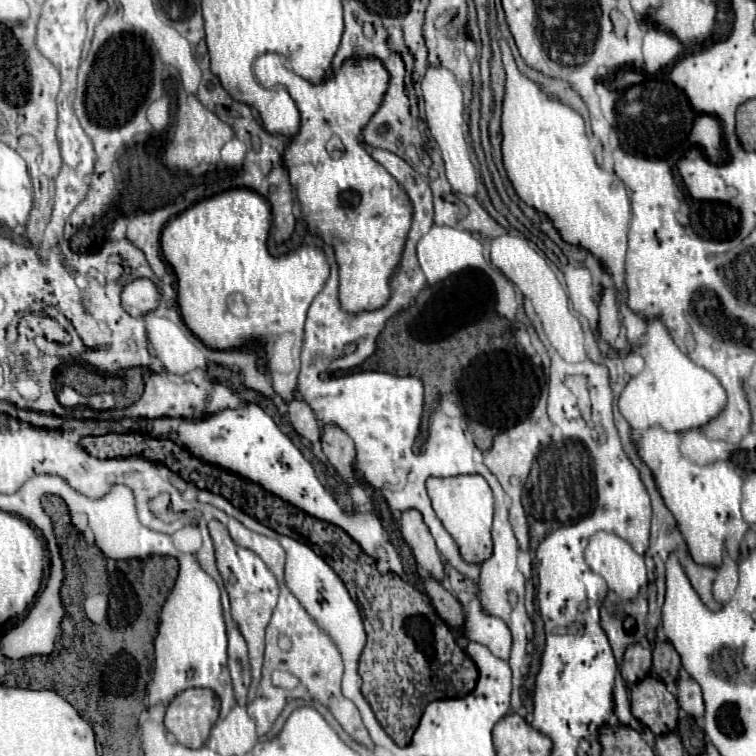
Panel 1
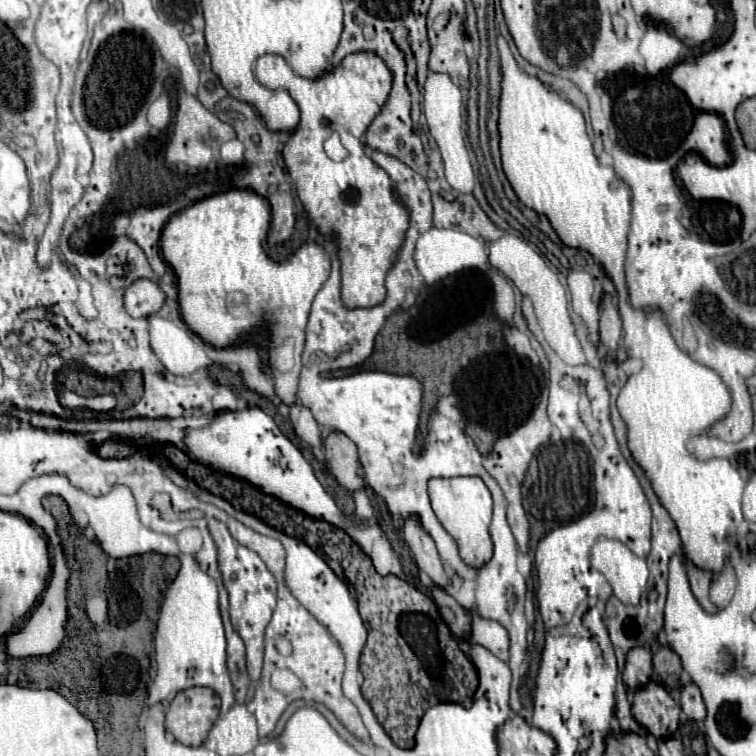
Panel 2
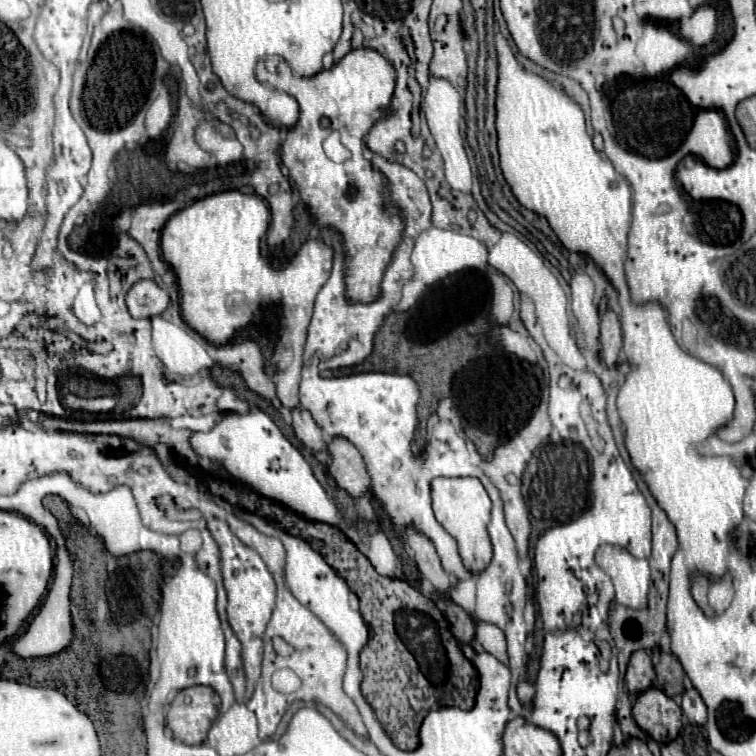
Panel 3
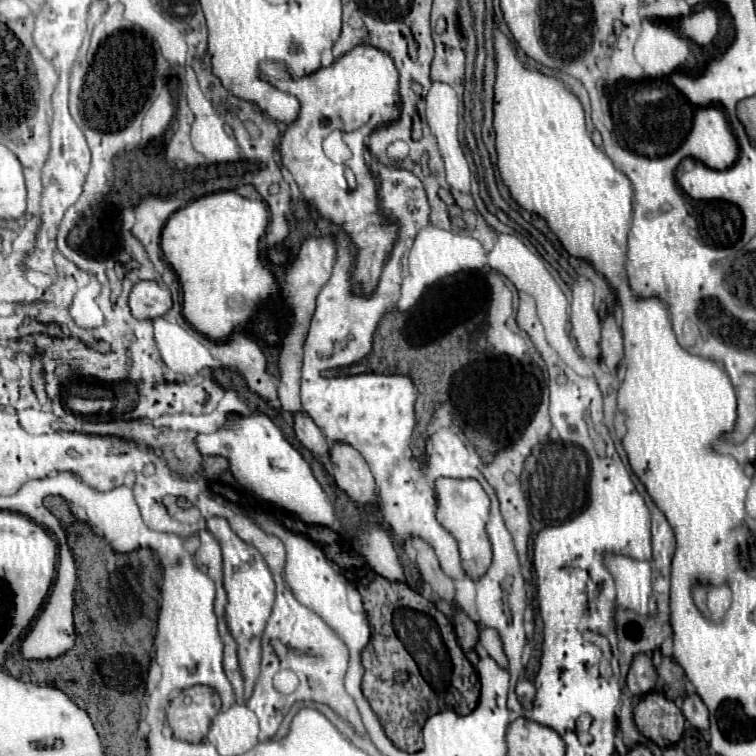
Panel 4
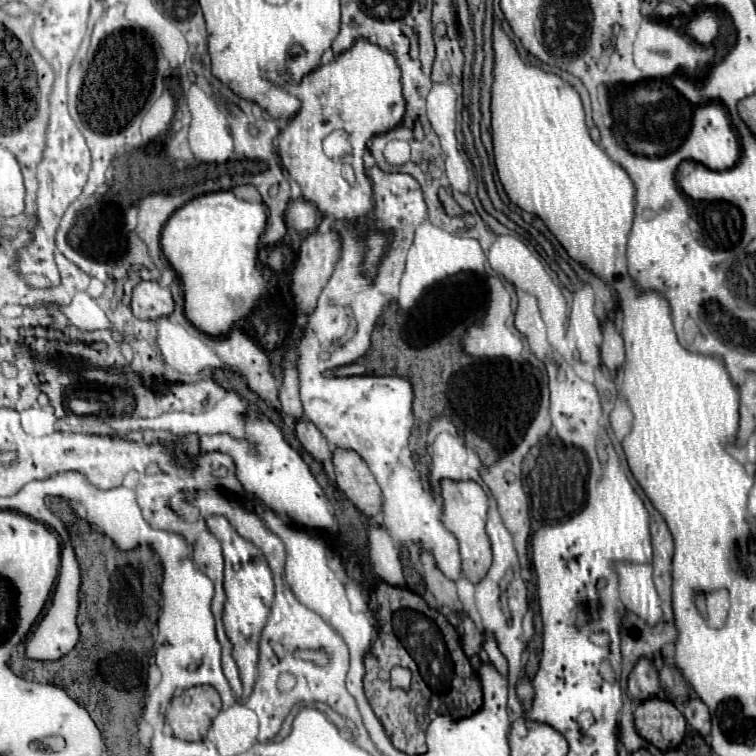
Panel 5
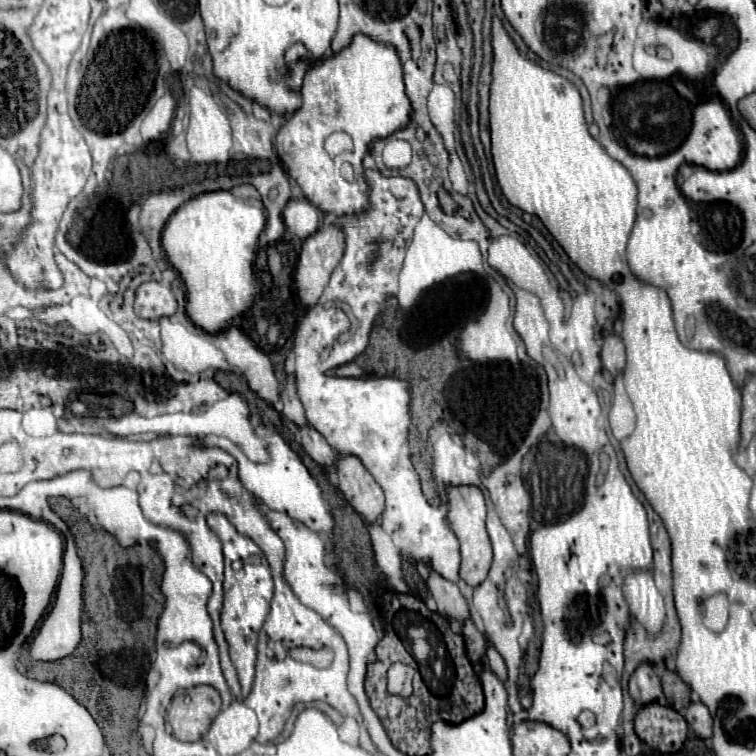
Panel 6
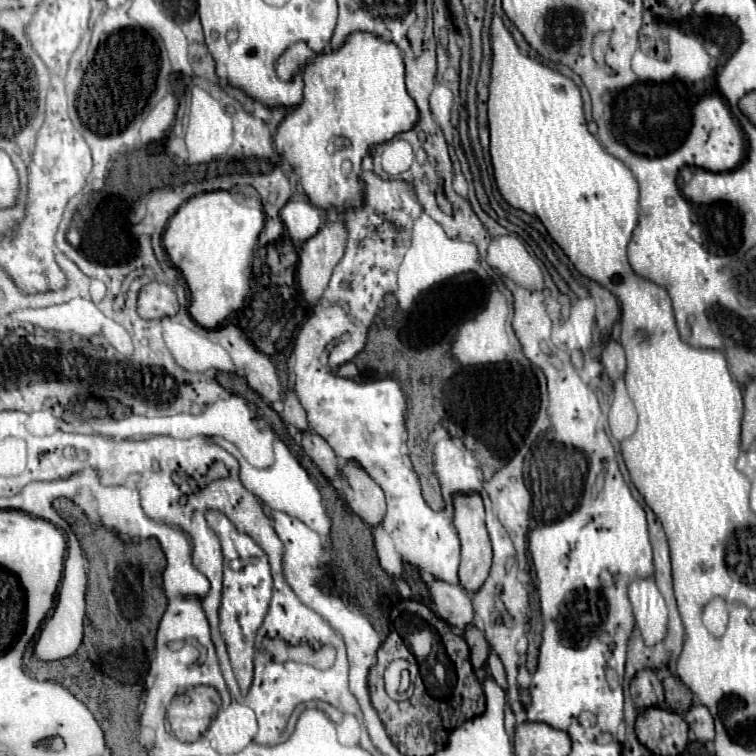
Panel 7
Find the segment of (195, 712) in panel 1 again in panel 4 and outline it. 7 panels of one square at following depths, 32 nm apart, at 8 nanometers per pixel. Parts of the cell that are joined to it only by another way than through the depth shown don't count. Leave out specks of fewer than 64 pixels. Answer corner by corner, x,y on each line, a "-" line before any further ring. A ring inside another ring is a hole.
192,686
182,690
168,708
166,720
174,738
196,744
208,734
212,718
220,712
220,696
210,686

